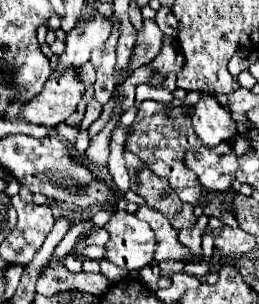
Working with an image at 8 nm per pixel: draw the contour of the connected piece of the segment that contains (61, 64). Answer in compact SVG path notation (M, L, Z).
M93 18L89 22L77 24L65 40L65 52L57 58L55 72L67 70L67 68L79 68L89 60L89 54L93 48L101 48L111 34L111 20L105 18Z

